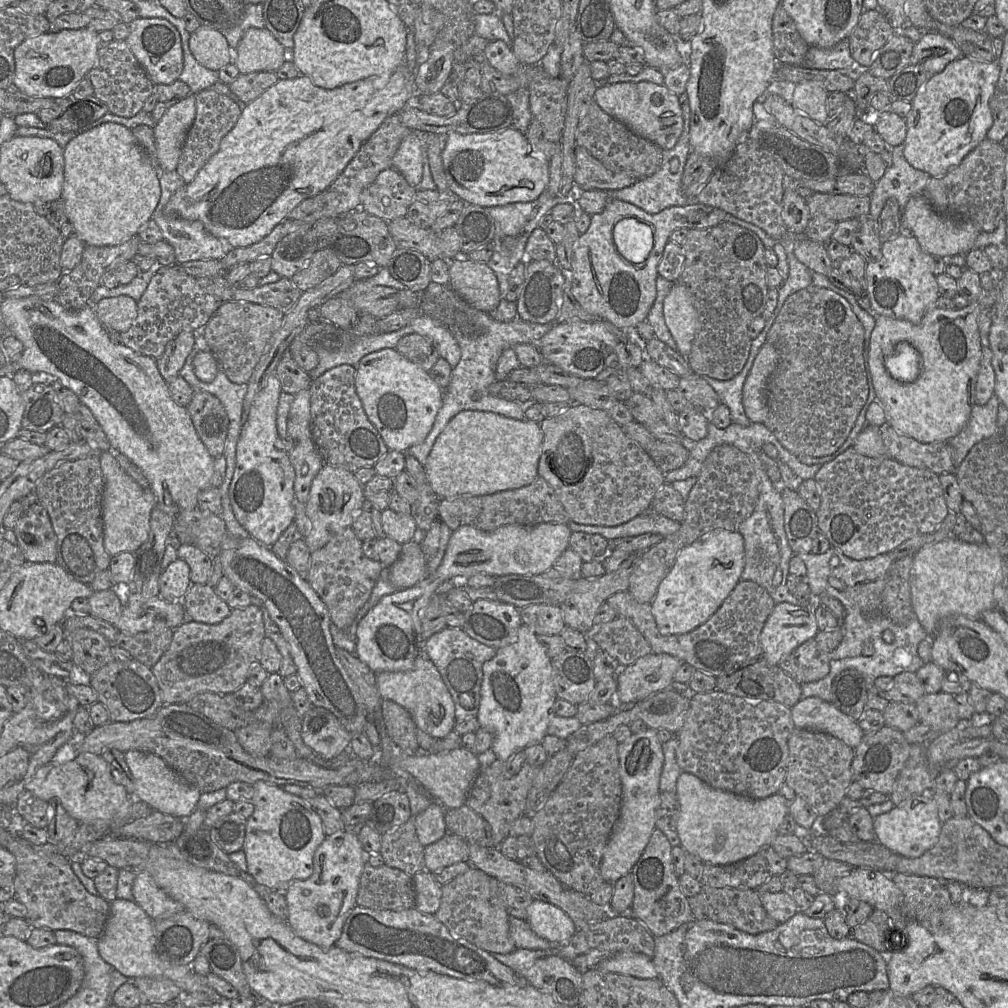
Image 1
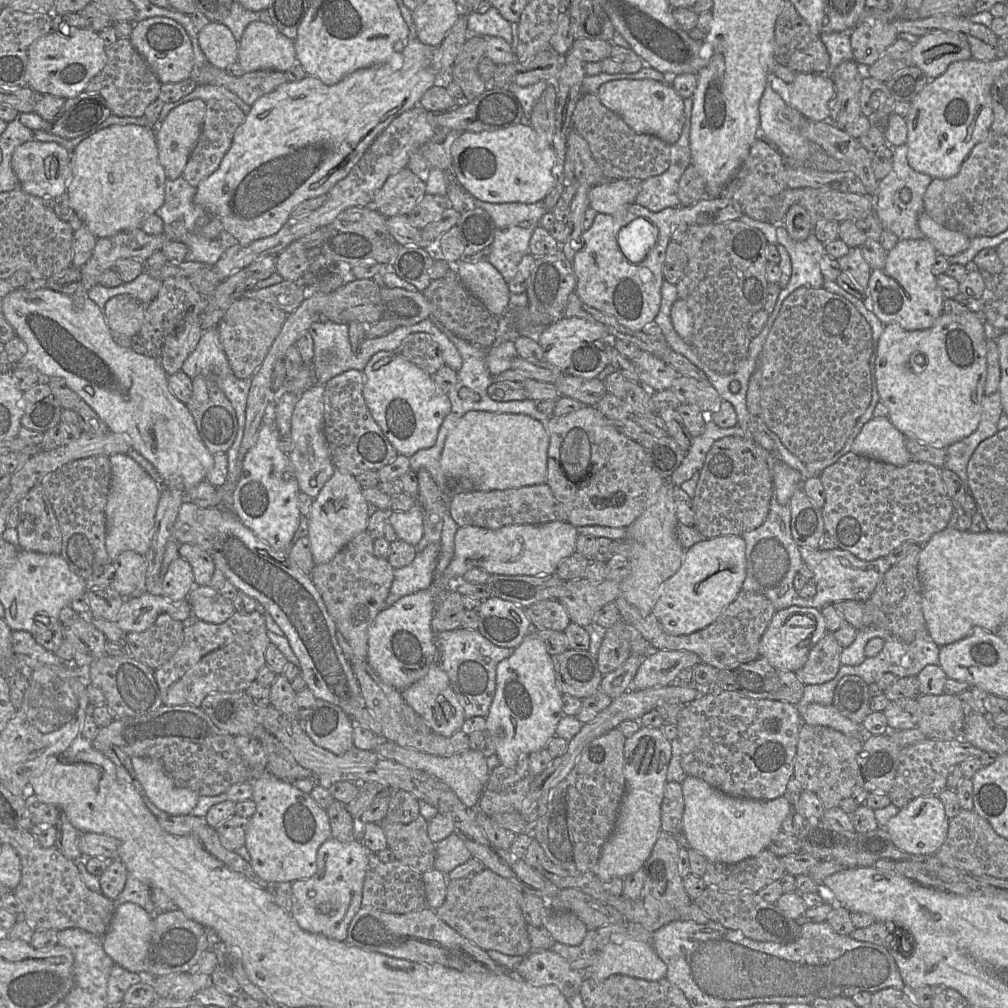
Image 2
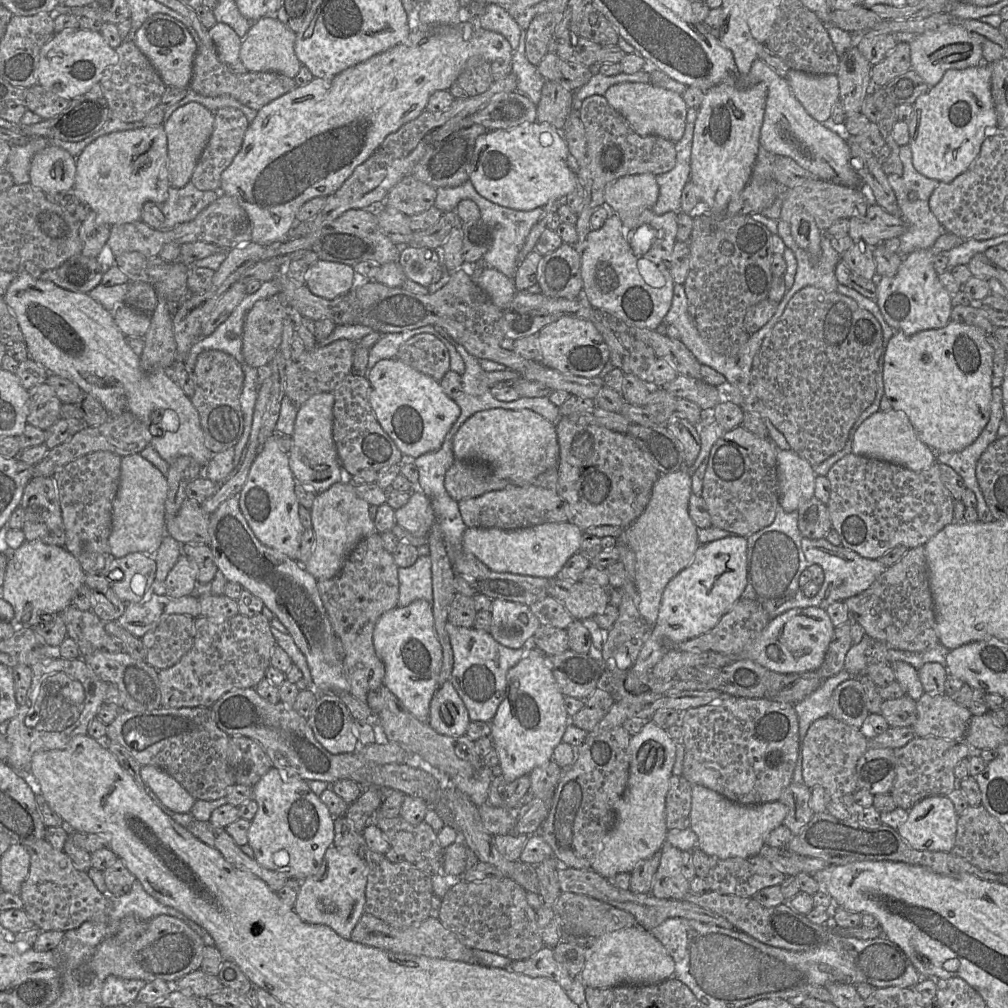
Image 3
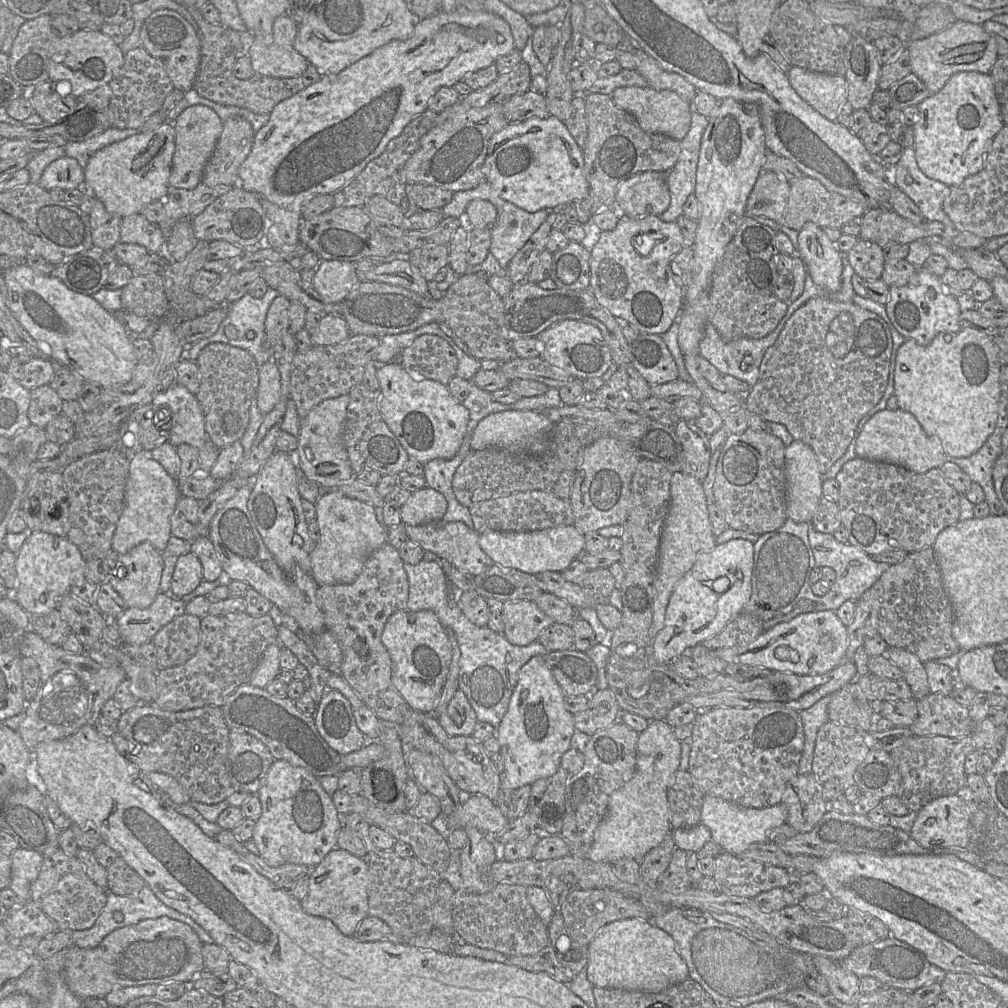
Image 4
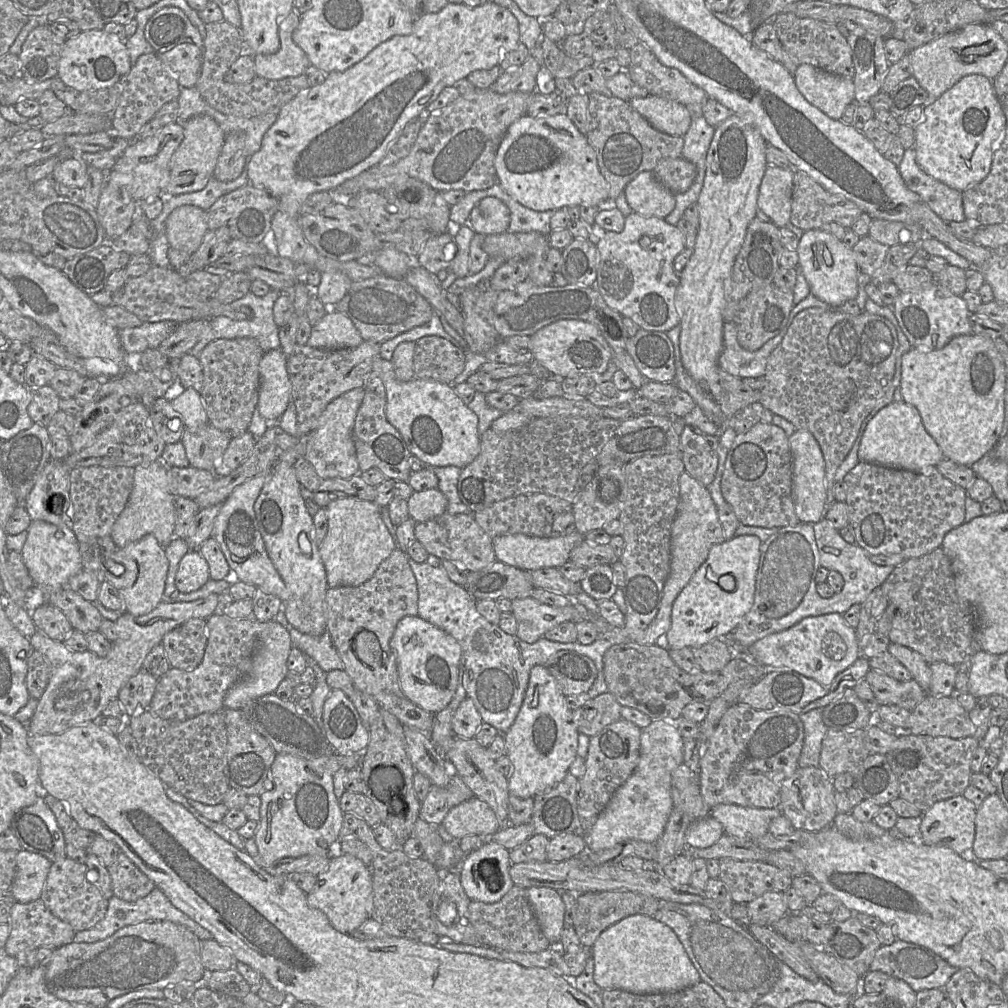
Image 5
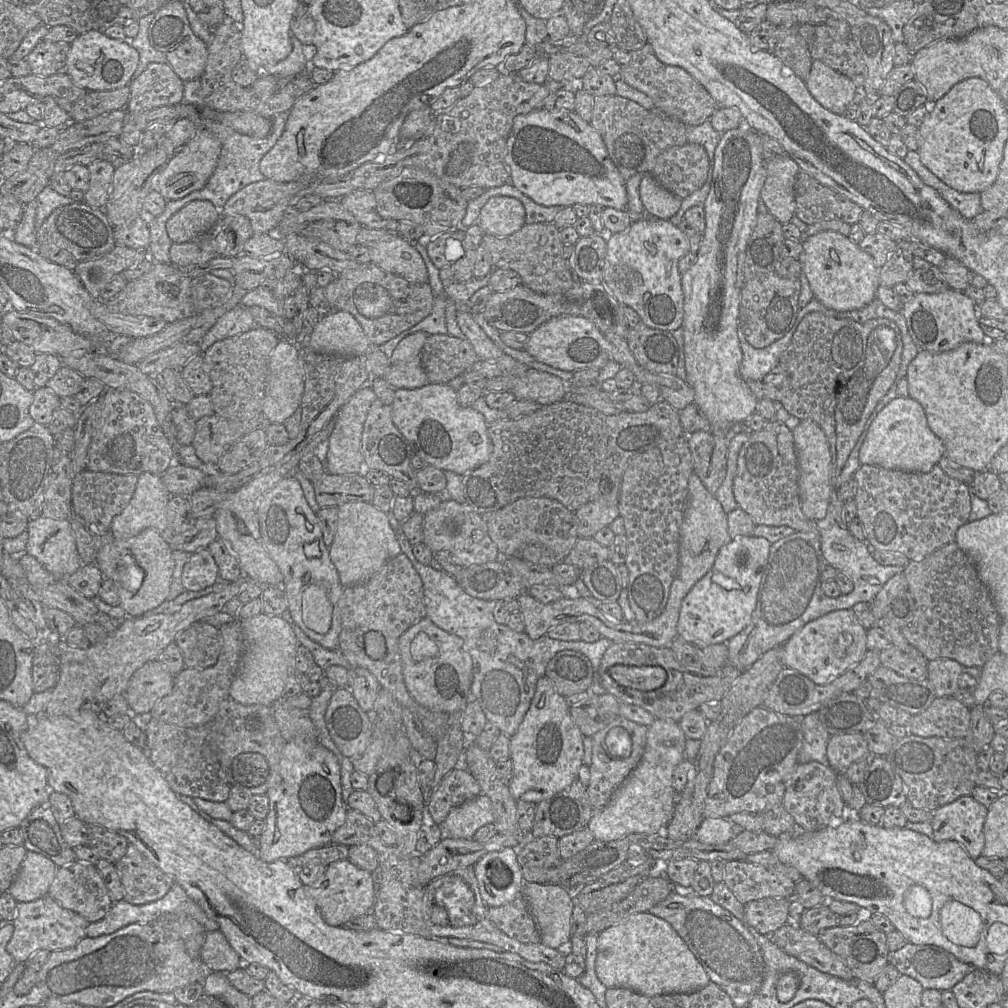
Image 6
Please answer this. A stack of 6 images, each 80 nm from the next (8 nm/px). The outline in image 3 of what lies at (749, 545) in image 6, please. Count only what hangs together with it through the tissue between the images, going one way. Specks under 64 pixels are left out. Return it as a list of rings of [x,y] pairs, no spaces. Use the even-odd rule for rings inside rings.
[[[731,535],[702,544],[697,548],[691,564],[671,579],[663,591],[657,621],[633,665],[635,673],[651,673],[652,668],[670,650],[665,647],[666,642],[677,644],[705,634],[718,624],[723,615],[731,610],[742,597],[747,585],[747,547],[745,537]]]

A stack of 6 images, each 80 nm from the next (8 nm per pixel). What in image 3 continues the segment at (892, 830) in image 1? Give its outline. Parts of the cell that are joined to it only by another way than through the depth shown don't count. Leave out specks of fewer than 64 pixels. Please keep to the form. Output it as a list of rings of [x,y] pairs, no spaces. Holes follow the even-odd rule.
[[[929,796],[908,811],[907,820],[896,830],[914,849],[950,852],[955,844],[958,817],[947,796]]]

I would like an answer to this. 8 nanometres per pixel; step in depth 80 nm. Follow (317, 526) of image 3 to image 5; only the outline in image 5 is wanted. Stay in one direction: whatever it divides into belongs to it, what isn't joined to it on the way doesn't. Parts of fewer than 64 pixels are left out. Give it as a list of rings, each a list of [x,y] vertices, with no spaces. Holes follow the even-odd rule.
[[[340,498],[330,502],[326,509],[328,529],[319,546],[319,554],[331,587],[359,586],[369,580],[378,566],[394,549],[396,544],[373,502],[352,498]]]

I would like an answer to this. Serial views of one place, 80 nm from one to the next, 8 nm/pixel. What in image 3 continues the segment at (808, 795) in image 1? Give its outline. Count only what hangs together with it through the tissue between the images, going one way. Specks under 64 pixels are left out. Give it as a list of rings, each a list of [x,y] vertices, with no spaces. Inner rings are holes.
[[[830,715],[814,721],[800,745],[803,783],[809,788],[822,786],[830,801],[839,801],[846,794],[854,794],[858,790],[857,764],[868,748],[868,737],[862,730]]]

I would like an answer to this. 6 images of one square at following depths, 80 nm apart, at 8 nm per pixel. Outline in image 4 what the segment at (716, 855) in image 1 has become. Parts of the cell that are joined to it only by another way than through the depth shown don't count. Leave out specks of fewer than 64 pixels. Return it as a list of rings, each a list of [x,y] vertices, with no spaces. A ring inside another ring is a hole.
[[[704,795],[702,799],[701,820],[711,833],[711,841],[719,845],[724,852],[738,855],[754,843],[767,841],[771,829],[787,820],[787,810],[781,803],[761,808],[746,808],[730,803],[720,797]]]

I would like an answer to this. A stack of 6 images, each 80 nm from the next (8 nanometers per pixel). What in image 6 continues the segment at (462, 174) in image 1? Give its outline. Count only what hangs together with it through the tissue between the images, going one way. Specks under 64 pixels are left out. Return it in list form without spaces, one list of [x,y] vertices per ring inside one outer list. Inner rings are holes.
[[[539,108],[516,116],[506,142],[505,162],[510,172],[510,183],[539,205],[571,207],[582,204],[627,210],[626,181],[609,158],[601,135],[574,111]]]

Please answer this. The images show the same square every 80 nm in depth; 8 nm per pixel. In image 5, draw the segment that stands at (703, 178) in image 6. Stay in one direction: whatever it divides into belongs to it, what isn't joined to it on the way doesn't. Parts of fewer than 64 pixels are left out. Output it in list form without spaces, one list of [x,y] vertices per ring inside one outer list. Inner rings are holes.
[[[680,156],[660,159],[653,173],[673,194],[678,194],[690,188],[696,178],[697,169],[692,162]]]

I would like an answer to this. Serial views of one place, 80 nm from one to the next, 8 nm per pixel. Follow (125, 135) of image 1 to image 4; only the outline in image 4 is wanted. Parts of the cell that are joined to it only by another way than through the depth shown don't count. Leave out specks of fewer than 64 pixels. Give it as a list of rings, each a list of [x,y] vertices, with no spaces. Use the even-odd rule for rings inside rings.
[[[164,122],[153,131],[127,137],[95,152],[84,167],[82,188],[101,201],[109,213],[122,218],[140,213],[149,203],[166,197],[174,151],[174,126]]]

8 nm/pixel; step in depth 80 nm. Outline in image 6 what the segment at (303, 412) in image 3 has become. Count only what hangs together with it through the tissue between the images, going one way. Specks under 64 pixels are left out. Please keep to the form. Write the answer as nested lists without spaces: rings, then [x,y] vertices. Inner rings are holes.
[[[363,386],[339,409],[335,425],[328,438],[329,449],[324,462],[327,473],[336,475],[361,474],[368,470],[362,453],[362,433],[368,411],[377,396],[369,386]]]

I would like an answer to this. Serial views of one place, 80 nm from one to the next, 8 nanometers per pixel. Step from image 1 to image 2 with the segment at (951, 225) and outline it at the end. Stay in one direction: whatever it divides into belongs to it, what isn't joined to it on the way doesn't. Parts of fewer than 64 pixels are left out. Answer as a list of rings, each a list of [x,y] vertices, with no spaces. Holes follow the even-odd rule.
[[[925,212],[919,215],[918,226],[924,237],[932,243],[937,253],[943,256],[955,256],[969,246],[969,237],[942,226]]]

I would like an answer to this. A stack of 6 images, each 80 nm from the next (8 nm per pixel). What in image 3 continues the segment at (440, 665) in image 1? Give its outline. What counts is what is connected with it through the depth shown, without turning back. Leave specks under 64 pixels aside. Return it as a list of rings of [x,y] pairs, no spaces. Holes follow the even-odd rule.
[[[448,621],[445,628],[449,635],[454,659],[450,682],[466,706],[470,720],[491,723],[505,697],[509,669],[535,646],[510,649],[498,643],[489,632],[484,630],[455,626]]]

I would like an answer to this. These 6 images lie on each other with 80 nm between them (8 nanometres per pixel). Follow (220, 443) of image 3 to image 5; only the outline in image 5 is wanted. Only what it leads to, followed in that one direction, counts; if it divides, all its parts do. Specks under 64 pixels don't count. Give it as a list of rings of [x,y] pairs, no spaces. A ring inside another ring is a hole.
[[[249,337],[217,339],[202,350],[198,358],[204,385],[199,393],[210,425],[233,437],[247,431],[259,399],[259,364],[264,354],[257,340]]]

